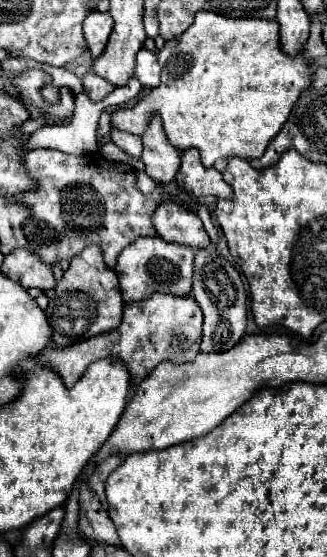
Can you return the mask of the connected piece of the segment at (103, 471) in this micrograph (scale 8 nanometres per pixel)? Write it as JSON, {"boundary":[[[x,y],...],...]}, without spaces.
{"boundary":[[[114,455],[114,457],[110,457],[110,459],[106,459],[106,461],[102,461],[98,467],[96,467],[96,471],[90,475],[90,479],[88,479],[88,485],[90,485],[90,491],[100,499],[100,503],[102,503],[102,509],[104,511],[108,511],[108,503],[106,503],[106,491],[104,491],[104,485],[106,485],[106,479],[108,479],[108,475],[120,465],[124,461],[124,457],[120,457],[120,455]]]}

